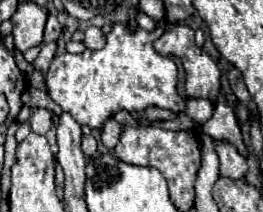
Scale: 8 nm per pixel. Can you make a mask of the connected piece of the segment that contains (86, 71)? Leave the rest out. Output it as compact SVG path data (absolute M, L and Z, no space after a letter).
M158 21L154 31L130 27L130 23L114 23L100 51L84 51L80 55L60 53L54 57L46 87L54 103L70 113L80 125L100 129L118 109L144 111L146 107L160 107L172 113L186 109L186 99L176 91L176 65L172 59L154 51L152 43L164 33L166 23Z

